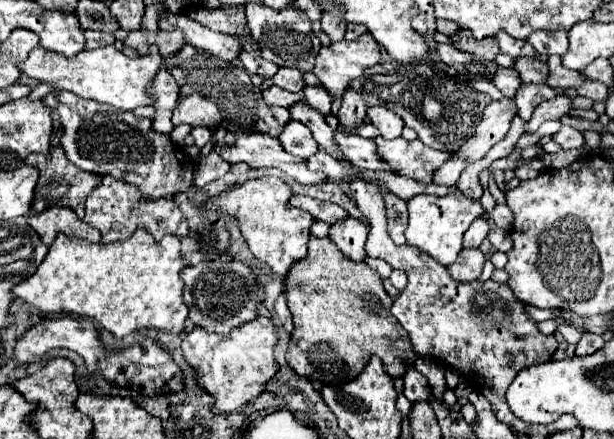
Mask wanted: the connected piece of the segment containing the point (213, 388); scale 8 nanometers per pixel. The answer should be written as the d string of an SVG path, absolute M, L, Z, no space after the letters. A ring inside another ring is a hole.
M258 317L250 323L240 325L230 335L208 333L202 327L194 327L184 341L184 357L194 365L200 375L200 387L206 389L212 397L216 397L214 413L232 413L240 405L256 399L266 383L276 375L278 361L274 357L274 347L278 343L278 333L268 317Z

